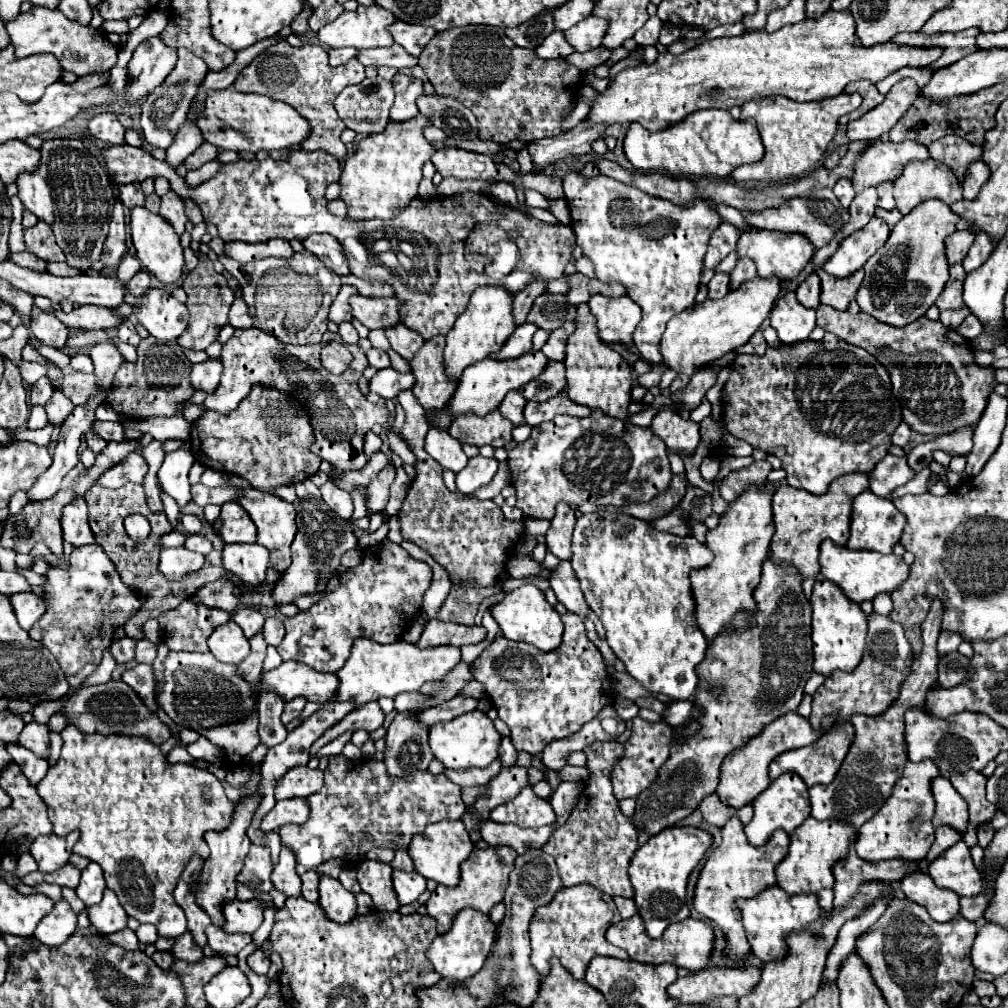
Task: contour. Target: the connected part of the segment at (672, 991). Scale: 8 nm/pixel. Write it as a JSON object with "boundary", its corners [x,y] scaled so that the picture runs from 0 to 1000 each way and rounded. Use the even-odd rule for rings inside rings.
{"boundary":[[[700,959],[696,963],[673,969],[663,979],[663,987],[675,995],[698,995],[712,987],[742,987],[754,971],[752,959]]]}

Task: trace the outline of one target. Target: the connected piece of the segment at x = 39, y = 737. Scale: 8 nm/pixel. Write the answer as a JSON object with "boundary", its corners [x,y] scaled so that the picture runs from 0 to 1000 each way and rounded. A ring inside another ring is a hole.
{"boundary":[[[36,715],[28,717],[22,723],[18,735],[22,741],[28,741],[34,749],[40,749],[42,753],[50,753],[50,733],[48,733],[46,719],[40,719]]]}

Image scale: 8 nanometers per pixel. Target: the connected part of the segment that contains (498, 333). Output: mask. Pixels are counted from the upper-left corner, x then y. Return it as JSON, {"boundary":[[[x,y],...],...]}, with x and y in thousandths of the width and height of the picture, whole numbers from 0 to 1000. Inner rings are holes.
{"boundary":[[[474,285],[466,295],[464,307],[456,313],[448,328],[442,332],[442,344],[440,344],[442,372],[454,378],[464,362],[496,348],[496,344],[502,340],[502,336],[508,332],[510,326],[512,322],[508,316],[508,293],[498,285]]]}

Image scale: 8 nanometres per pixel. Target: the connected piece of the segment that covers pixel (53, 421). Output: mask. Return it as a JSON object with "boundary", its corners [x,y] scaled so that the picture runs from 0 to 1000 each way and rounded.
{"boundary":[[[54,388],[52,396],[46,400],[46,412],[48,412],[48,422],[60,424],[63,420],[63,416],[71,410],[73,402],[71,398],[67,398],[67,394],[63,394],[60,388]]]}

